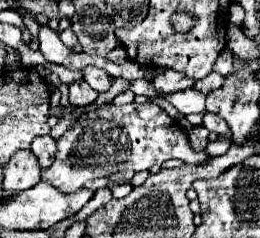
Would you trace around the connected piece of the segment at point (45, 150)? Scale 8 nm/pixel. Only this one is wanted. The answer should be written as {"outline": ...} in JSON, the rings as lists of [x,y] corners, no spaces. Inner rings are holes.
{"outline":[[[45,135],[45,137],[35,137],[35,141],[31,143],[31,151],[33,151],[33,155],[37,157],[39,167],[41,167],[41,171],[43,171],[43,169],[47,169],[47,167],[53,163],[53,159],[55,159],[55,141],[53,141],[49,135]]]}

